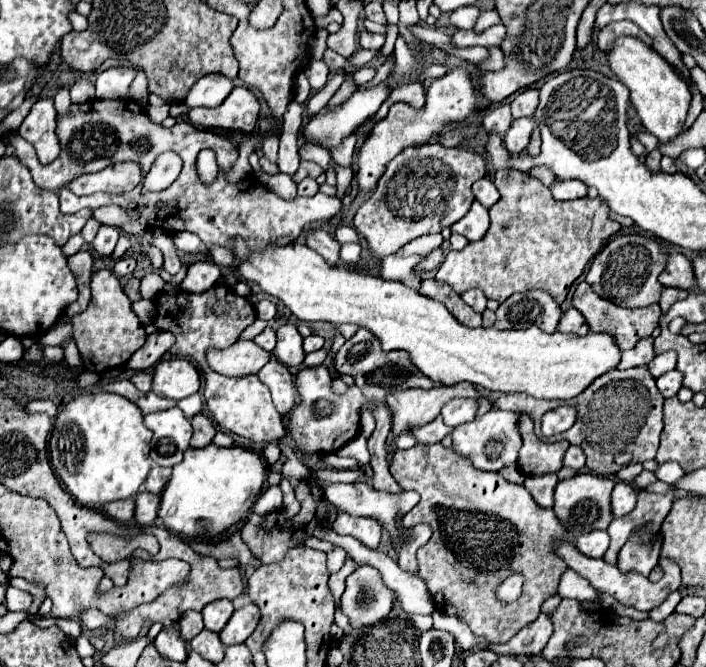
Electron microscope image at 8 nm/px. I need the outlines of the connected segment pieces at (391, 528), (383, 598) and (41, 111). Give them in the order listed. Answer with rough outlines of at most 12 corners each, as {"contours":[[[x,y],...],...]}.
{"contours":[[[365,482],[320,487],[329,504],[351,516],[375,518],[397,538],[397,516],[415,492],[377,492]],[[371,566],[347,576],[341,610],[351,628],[389,616],[393,592]],[[41,98],[19,126],[37,146],[39,160],[61,152],[55,134],[55,106]]]}

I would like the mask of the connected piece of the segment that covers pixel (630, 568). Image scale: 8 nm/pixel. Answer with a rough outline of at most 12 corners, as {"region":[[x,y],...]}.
{"region":[[633,536],[619,554],[623,572],[647,576],[661,552],[663,536],[647,544]]}

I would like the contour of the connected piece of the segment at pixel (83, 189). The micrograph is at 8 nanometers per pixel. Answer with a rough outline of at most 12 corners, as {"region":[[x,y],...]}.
{"region":[[133,162],[85,174],[69,184],[77,196],[127,192],[141,182]]}

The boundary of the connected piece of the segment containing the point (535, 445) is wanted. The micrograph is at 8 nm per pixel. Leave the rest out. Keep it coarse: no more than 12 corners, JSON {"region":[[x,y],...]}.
{"region":[[521,418],[519,468],[525,474],[557,472],[569,442],[547,444],[533,420]]}

